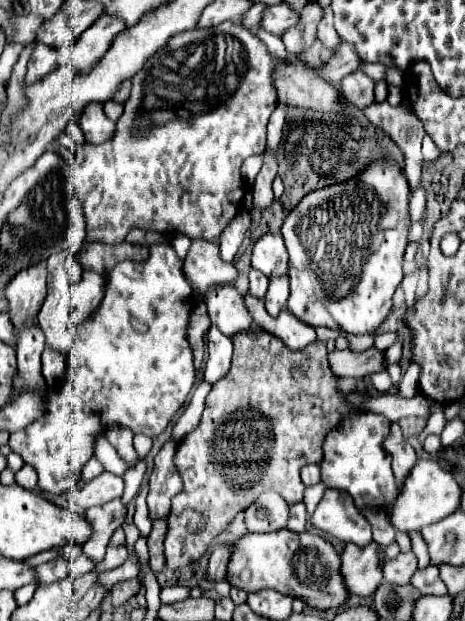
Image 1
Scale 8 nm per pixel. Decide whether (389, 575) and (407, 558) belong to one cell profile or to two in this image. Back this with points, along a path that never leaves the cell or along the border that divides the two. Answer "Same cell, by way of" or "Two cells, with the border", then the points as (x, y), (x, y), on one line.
Same cell, by way of (390, 570)

